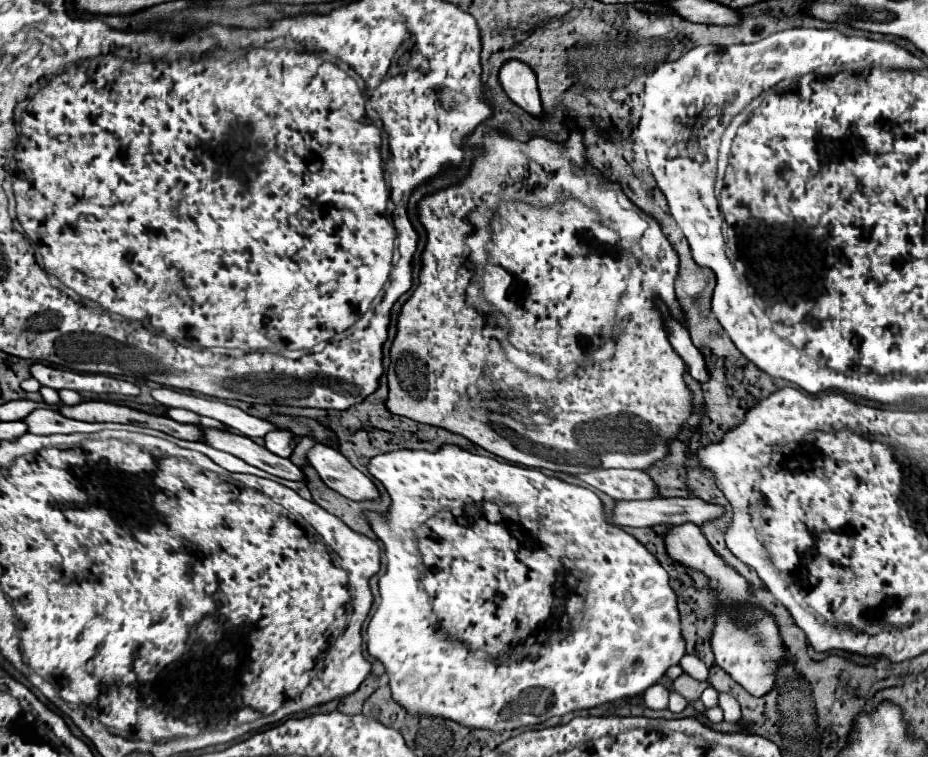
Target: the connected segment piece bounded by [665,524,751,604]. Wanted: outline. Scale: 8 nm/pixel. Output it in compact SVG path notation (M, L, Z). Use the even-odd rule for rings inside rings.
M683 524L683 526L675 526L671 532L665 534L665 544L667 544L667 552L669 556L675 560L675 562L681 562L685 566L691 566L691 568L697 568L697 570L703 570L709 580L711 580L711 586L715 586L719 590L719 598L723 602L749 602L751 604L751 598L747 594L747 580L737 574L723 558L719 558L713 548L709 546L707 538L701 534L701 528L697 528L695 524Z

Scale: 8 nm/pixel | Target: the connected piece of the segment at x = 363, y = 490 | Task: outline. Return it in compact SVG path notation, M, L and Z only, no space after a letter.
M317 446L317 450L309 454L309 464L317 470L321 480L341 496L349 500L377 498L377 488L373 482L335 448Z

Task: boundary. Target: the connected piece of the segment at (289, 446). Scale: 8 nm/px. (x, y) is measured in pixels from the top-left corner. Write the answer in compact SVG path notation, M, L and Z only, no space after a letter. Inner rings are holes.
M275 428L271 434L265 436L265 448L277 456L289 458L295 446L297 446L297 438L291 436L291 432L283 432L283 428Z

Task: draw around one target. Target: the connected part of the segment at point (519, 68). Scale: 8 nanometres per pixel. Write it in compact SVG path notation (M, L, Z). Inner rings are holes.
M507 60L499 70L499 84L503 86L505 94L525 112L533 116L543 114L537 80L533 70L527 64L519 60Z

